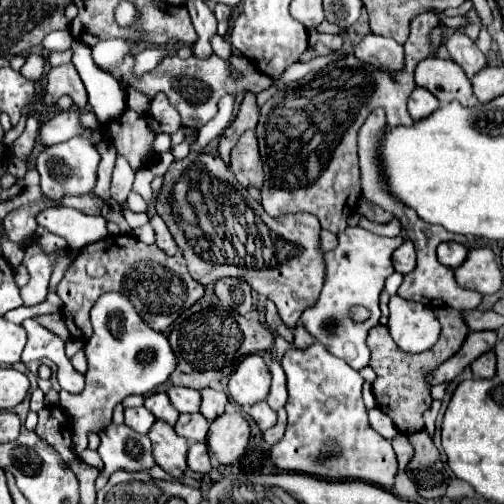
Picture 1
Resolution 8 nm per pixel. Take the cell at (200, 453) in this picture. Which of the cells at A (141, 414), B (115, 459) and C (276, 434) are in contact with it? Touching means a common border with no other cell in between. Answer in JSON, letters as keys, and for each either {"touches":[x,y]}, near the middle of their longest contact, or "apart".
{"A":"apart","B":"apart","C":"apart"}

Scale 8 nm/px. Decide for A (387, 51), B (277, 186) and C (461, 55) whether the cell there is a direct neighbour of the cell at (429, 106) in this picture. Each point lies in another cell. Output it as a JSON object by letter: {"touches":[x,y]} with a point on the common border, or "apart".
{"A":"apart","B":{"touches":[406,104]},"C":"apart"}

